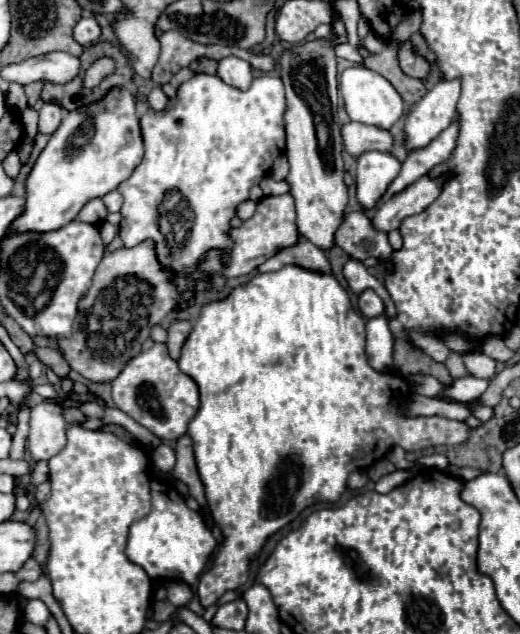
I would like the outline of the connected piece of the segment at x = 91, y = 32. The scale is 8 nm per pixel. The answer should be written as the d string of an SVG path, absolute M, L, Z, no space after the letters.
M80 18L78 24L74 26L74 40L82 46L90 46L98 42L100 38L100 26L94 18Z

